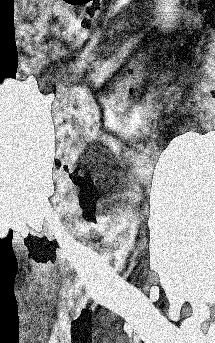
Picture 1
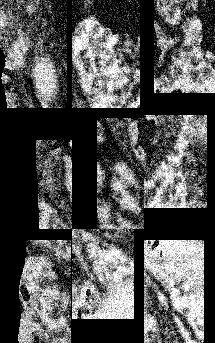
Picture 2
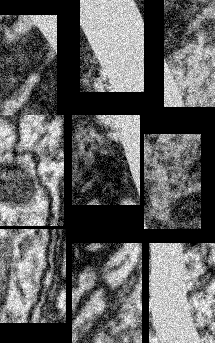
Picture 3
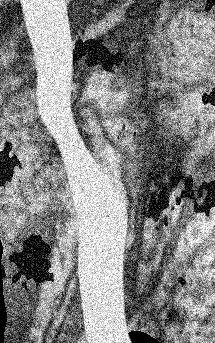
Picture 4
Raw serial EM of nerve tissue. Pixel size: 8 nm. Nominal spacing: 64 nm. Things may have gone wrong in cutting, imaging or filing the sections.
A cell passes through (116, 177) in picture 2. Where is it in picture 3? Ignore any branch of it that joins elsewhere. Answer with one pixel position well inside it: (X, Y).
(79, 286)

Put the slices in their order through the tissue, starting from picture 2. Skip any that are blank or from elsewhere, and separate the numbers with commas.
2, 1, 3, 4

